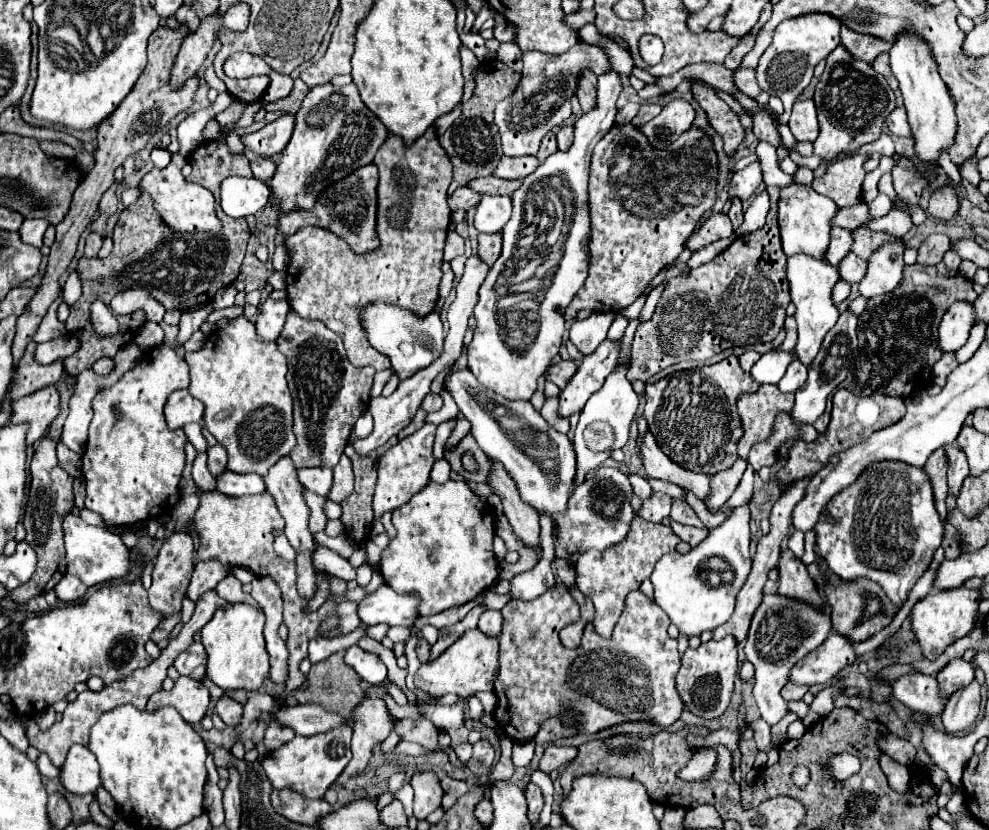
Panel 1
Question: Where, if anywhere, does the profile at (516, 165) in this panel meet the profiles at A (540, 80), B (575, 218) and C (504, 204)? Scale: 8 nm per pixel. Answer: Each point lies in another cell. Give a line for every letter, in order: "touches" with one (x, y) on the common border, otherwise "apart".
A: touches (519, 156)
B: touches (531, 171)
C: apart

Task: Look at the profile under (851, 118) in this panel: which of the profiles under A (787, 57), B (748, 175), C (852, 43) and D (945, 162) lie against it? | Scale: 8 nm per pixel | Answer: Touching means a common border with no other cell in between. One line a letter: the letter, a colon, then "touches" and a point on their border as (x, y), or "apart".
A: touches (832, 51)
B: apart
C: touches (853, 55)
D: apart

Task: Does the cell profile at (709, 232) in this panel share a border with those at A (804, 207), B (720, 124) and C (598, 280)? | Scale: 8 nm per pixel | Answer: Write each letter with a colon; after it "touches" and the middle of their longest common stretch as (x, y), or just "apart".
A: apart
B: apart
C: touches (689, 237)

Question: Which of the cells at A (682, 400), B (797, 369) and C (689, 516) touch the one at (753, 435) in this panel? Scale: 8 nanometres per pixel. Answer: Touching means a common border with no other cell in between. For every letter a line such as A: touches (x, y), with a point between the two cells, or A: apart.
A: touches (740, 418)
B: touches (783, 391)
C: apart

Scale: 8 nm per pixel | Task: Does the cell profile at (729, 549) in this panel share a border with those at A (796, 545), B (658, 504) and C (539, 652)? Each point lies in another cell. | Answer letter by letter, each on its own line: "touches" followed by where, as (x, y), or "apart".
A: apart
B: apart
C: touches (664, 610)

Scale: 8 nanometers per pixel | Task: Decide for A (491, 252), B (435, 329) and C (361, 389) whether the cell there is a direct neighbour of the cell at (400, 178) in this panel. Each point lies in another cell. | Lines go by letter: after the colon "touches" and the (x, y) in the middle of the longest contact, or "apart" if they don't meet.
A: apart
B: touches (398, 307)
C: touches (338, 335)

